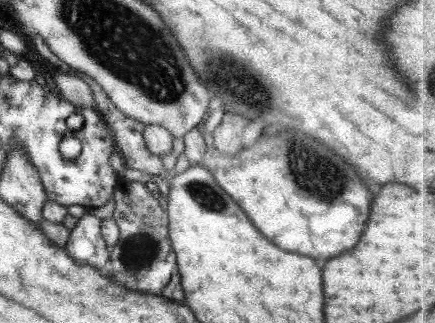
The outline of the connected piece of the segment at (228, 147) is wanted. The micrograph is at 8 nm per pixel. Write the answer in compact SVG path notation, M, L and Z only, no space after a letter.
M225 114L221 120L213 131L215 147L222 155L236 155L243 147L243 131L249 120L234 114Z

